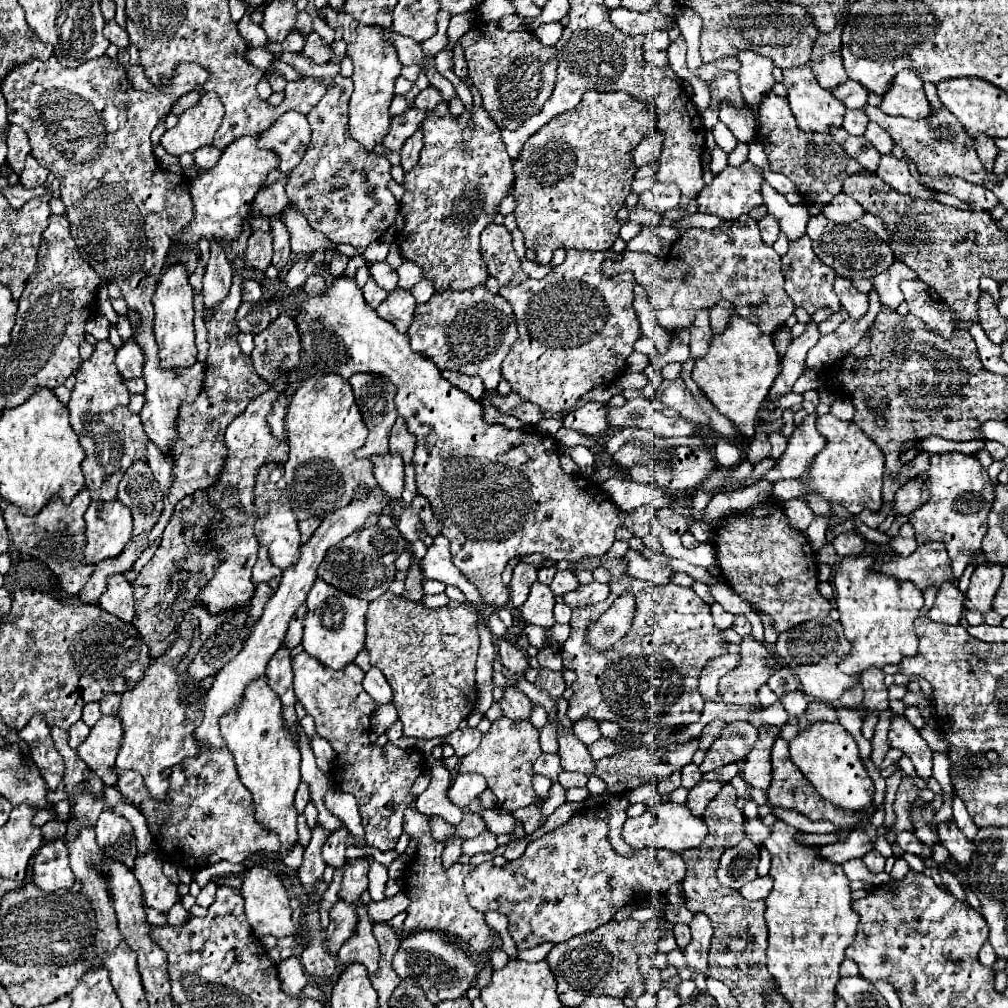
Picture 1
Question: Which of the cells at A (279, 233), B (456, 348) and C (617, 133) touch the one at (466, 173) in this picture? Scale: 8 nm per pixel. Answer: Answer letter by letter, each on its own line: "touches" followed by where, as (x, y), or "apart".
A: apart
B: touches (457, 290)
C: touches (514, 173)

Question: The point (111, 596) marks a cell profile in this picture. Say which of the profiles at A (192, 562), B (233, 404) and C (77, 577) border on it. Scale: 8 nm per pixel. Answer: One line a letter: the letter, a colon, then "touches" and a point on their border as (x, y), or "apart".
A: touches (134, 602)
B: touches (106, 584)
C: apart

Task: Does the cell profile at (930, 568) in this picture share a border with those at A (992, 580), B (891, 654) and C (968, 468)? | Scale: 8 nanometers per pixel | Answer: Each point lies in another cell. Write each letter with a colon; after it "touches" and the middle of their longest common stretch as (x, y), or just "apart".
A: apart
B: touches (893, 575)
C: touches (946, 551)

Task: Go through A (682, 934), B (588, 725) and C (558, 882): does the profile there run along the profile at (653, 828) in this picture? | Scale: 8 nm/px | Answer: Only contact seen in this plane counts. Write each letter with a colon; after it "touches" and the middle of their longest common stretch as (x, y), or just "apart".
A: apart
B: apart
C: touches (659, 848)

